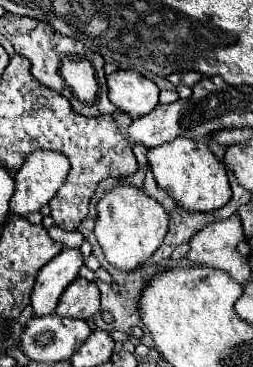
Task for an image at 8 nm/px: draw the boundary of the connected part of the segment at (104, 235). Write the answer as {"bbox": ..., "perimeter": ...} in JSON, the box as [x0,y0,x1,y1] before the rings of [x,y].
{"bbox":[95,187,167,271],"perimeter":[[[137,187],[111,189],[99,201],[97,211],[99,215],[95,223],[95,237],[105,253],[105,259],[121,271],[131,271],[143,265],[163,243],[167,233],[167,211]]]}

